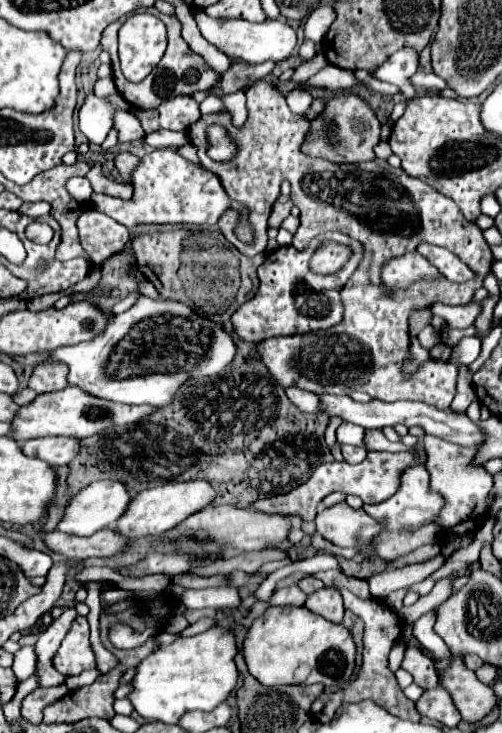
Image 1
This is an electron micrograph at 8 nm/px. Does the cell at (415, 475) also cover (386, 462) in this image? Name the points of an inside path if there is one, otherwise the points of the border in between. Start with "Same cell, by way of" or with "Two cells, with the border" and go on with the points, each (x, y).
Two cells, with the border (363, 505), (379, 504), (393, 496), (398, 491), (401, 473), (412, 464), (425, 463)

